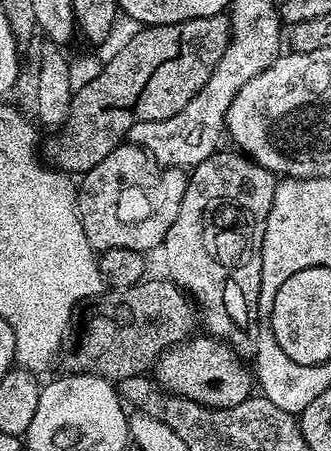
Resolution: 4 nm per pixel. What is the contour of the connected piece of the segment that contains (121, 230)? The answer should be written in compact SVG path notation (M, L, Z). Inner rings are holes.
M117 145L96 167L81 174L77 186L78 214L88 243L96 251L112 247L157 250L168 235L168 227L176 223L187 180L185 168L152 167L151 156L140 146Z

